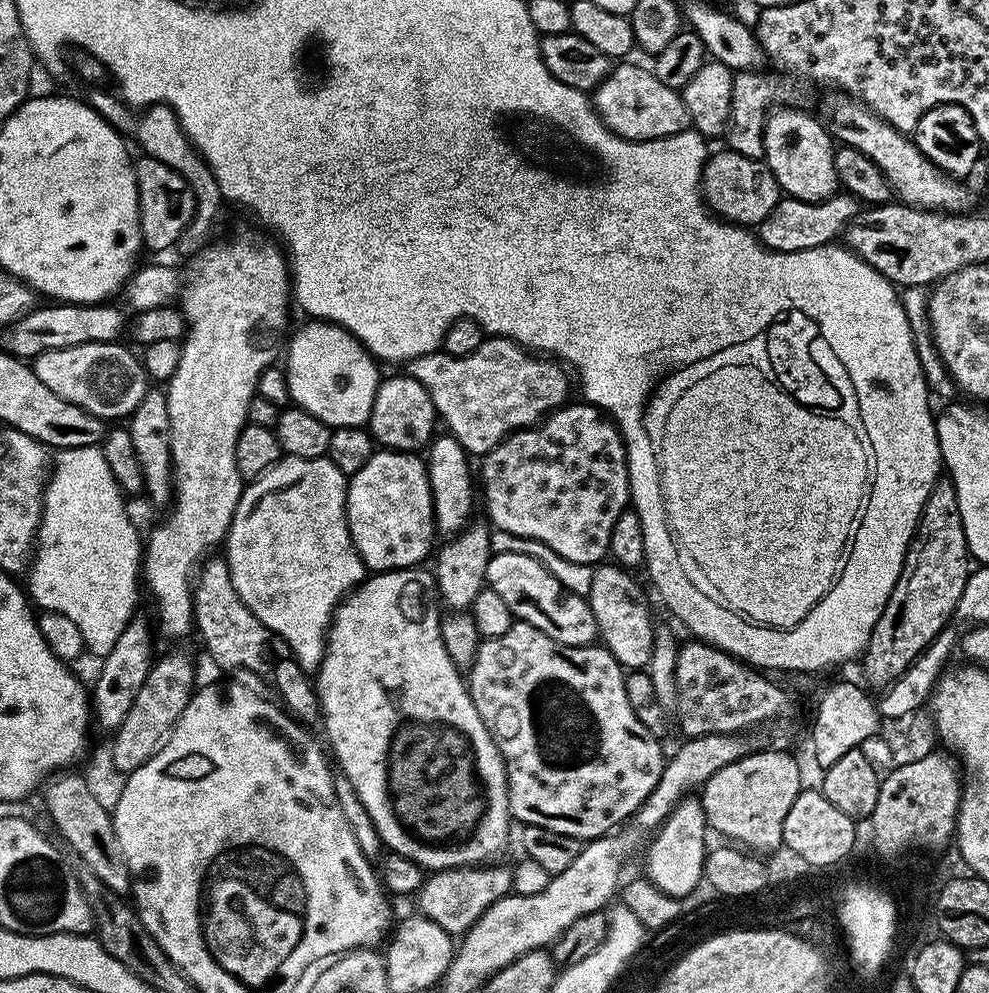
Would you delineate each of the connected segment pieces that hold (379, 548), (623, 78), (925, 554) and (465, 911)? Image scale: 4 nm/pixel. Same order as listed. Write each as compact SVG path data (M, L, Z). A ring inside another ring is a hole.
M373 451L370 462L348 480L348 529L352 545L364 560L365 569L373 573L394 572L423 565L433 551L432 535L437 535L436 515L428 466L423 455L414 452Z
M628 62L617 63L594 89L594 107L604 125L624 140L661 140L689 131L692 119L683 95L660 82L647 67L624 63Z
M940 478L930 490L930 494L926 498L926 506L922 506L922 514L916 524L916 532L912 535L912 541L906 550L902 574L898 574L898 582L870 634L868 644L864 647L862 661L864 660L865 681L863 680L863 683L869 689L883 690L889 684L893 684L935 642L938 634L951 625L948 623L953 623L956 607L962 598L962 590L966 590L969 571L970 553L962 526L962 514L958 510L956 487L952 484L951 479Z
M469 866L466 868L447 868L441 872L432 872L425 879L418 893L420 899L419 915L427 916L442 930L446 930L453 938L463 937L486 914L494 902L512 892L511 867L488 868L492 866Z

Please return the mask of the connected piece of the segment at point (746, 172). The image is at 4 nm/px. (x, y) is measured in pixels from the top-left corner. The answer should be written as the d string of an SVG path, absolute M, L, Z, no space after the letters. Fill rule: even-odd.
M723 151L717 156L716 153L709 155L708 162L704 165L702 199L721 220L727 220L737 226L756 226L752 224L762 223L772 211L771 216L777 211L778 205L776 206L776 203L782 199L780 184L763 159L755 160L754 158L746 158L741 152Z

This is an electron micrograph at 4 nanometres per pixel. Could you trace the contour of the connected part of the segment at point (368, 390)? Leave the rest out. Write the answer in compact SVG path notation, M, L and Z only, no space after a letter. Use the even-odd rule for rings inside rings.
M315 318L307 321L296 333L291 333L288 344L288 364L286 371L288 373L288 395L291 403L298 408L305 408L314 418L326 422L328 427L345 428L354 426L363 428L368 423L376 391L382 379L382 373L379 372L377 361L371 352L356 339L352 333L341 328L338 324L329 324L327 320L318 320Z

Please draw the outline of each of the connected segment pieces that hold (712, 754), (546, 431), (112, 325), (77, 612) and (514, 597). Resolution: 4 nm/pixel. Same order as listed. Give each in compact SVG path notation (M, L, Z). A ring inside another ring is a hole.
M710 734L709 736L694 736L685 739L684 745L676 753L667 757L664 769L660 775L658 786L646 798L646 802L636 811L634 823L640 828L659 829L676 807L679 800L684 799L693 790L699 789L722 766L730 766L730 762L740 760L749 755L747 735L744 734Z
M579 402L580 404L565 403L563 406L552 409L539 424L533 424L531 428L520 428L517 432L512 432L504 437L494 450L490 450L482 458L484 464L478 468L478 480L484 483L484 504L488 507L487 519L490 521L493 529L509 531L510 534L520 535L526 539L536 539L540 543L545 543L562 558L568 559L572 563L587 564L595 566L609 555L611 546L611 535L614 524L618 516L629 507L630 478L627 470L627 448L624 445L624 439L620 434L616 421L611 418L601 408L597 408L592 403Z
M63 302L49 303L49 308L33 307L32 311L15 320L3 329L4 344L3 351L12 353L13 356L21 358L35 358L42 355L46 350L62 350L66 346L82 346L90 342L102 342L111 344L121 339L120 335L126 332L126 316L115 308L115 303L101 302L99 304L66 304Z
M99 447L57 451L54 467L44 486L44 509L36 532L34 555L26 572L26 592L31 603L46 612L66 614L82 633L85 649L93 652L96 658L103 658L114 650L118 634L126 630L137 611L136 591L142 588L142 536L136 533L124 509L123 499L125 497Z
M522 553L492 555L486 566L486 584L506 601L517 621L542 630L554 642L583 648L597 639L594 614L587 599L564 588L542 561L534 557Z

